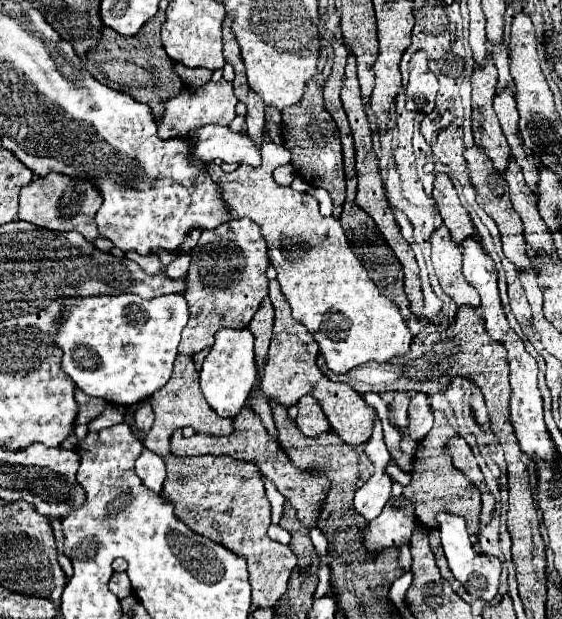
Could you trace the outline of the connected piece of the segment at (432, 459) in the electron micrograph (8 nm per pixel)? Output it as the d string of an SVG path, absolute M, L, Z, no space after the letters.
M434 411L434 427L430 433L418 443L416 455L414 455L414 467L412 467L412 481L410 485L404 487L404 495L414 501L416 505L416 515L418 519L428 525L436 527L436 515L440 511L452 513L452 515L462 515L466 519L466 527L470 533L470 541L476 545L478 543L478 531L480 531L480 491L476 485L458 469L452 467L450 455L446 453L448 441L456 437L456 431L448 425L446 413Z

